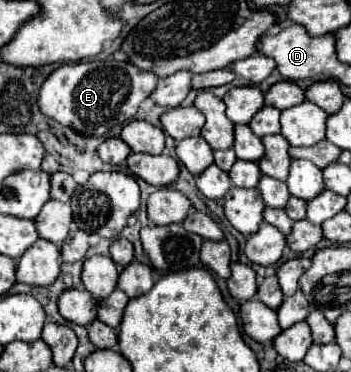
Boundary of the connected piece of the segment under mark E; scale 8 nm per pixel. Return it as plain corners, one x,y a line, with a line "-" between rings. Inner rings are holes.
80,61
58,67
42,85
38,105
40,111
54,121
76,129
82,135
104,135
112,127
128,123
136,115
140,103
152,95
158,77
136,69
132,63
110,61

